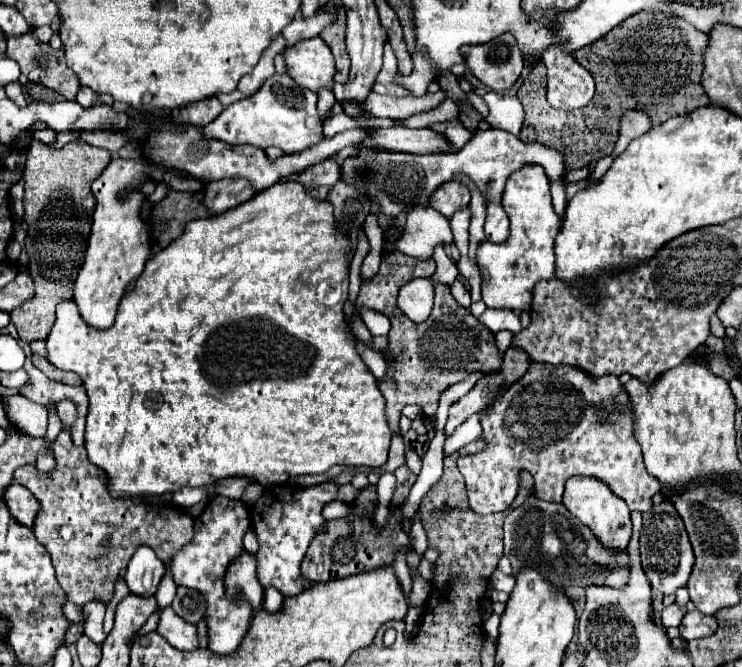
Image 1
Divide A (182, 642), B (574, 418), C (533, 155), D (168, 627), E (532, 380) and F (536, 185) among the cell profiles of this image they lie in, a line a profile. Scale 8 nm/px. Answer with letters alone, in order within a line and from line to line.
A D
B E
C
F

